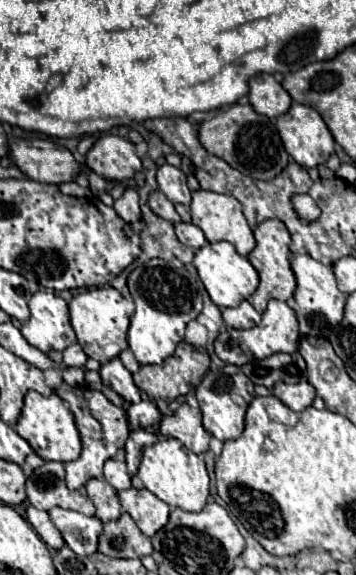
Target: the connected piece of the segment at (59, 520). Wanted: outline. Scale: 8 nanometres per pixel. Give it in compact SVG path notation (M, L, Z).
M52 507L48 511L52 523L60 529L66 545L78 555L90 555L96 551L98 533L102 533L102 521L96 517L86 517L76 511L62 507Z

